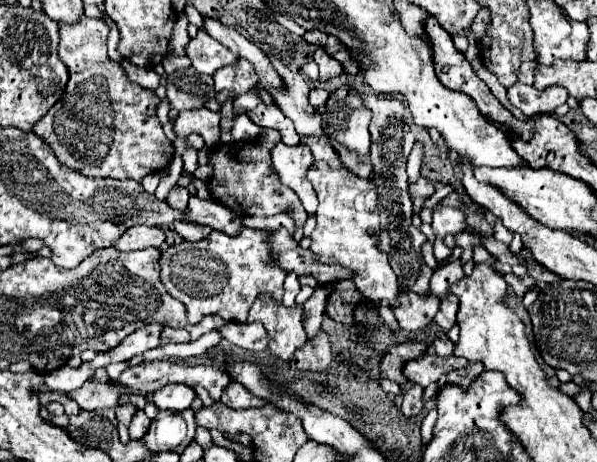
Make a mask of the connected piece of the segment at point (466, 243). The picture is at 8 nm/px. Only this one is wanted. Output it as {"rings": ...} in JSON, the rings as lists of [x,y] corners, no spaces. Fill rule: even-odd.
{"rings":[[[458,233],[456,235],[456,241],[458,245],[462,247],[462,263],[468,263],[472,259],[472,247],[474,245],[480,245],[480,239],[476,233]]]}

